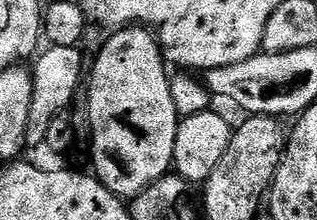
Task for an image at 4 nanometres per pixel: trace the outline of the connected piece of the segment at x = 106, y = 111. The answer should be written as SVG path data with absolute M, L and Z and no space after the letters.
M127 26L120 30L114 30L108 35L110 38L106 40L105 47L97 54L97 59L93 62L93 71L88 71L87 86L89 82L89 134L93 137L93 167L92 173L99 179L111 193L117 195L122 200L132 200L137 195L149 187L153 182L158 182L160 178L170 173L173 164L173 153L175 152L175 132L179 115L175 108L175 100L171 100L171 92L169 91L170 71L167 69L164 53L161 49L161 43L156 37L144 26Z

